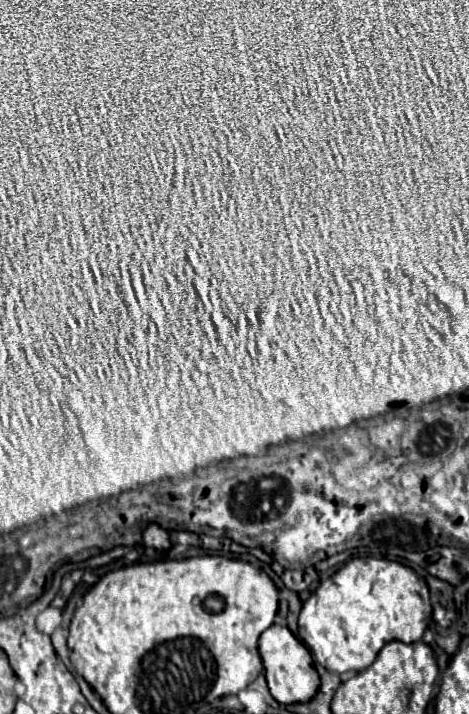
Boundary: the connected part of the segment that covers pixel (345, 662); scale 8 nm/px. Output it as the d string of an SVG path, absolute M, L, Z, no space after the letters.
M355 557L350 562L346 562L334 576L330 576L318 586L314 618L308 622L298 620L300 626L298 636L310 648L315 662L322 664L328 672L342 674L346 670L368 668L376 660L382 646L392 640L400 640L404 644L418 642L431 620L432 606L428 585L412 568L386 558Z

